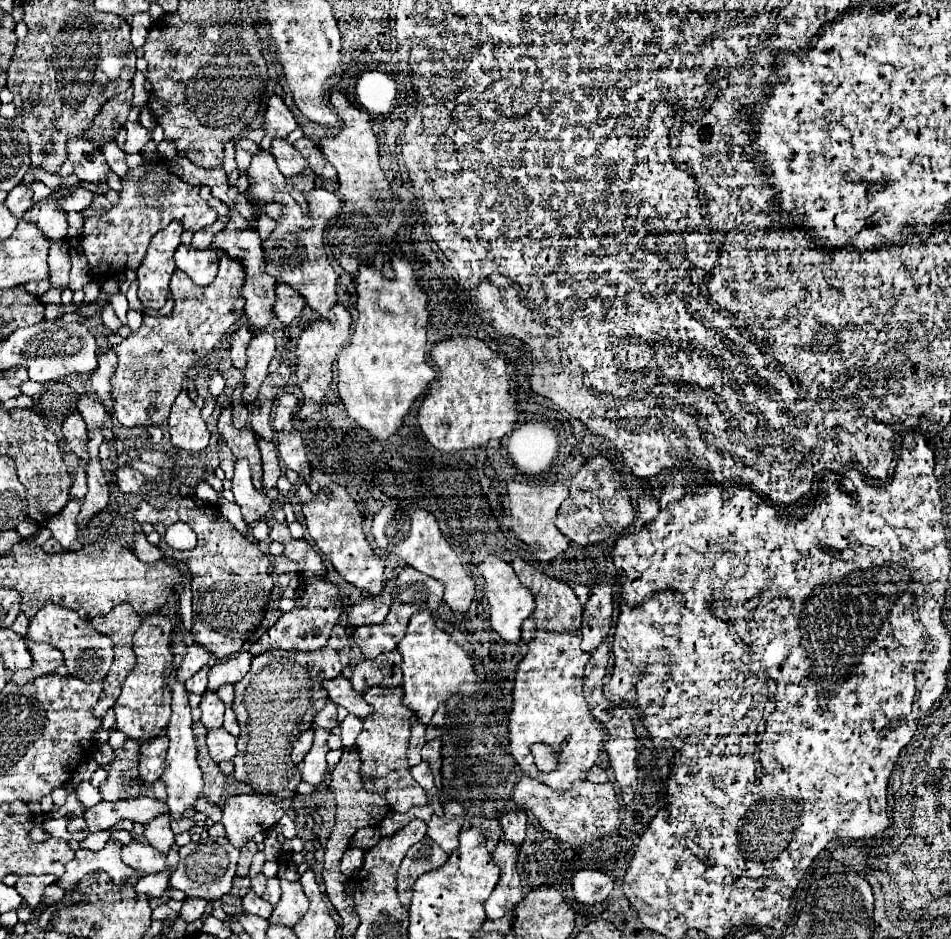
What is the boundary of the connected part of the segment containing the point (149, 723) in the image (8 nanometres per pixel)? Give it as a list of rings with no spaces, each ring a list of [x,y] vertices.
[[[148,616],[142,626],[138,628],[138,632],[134,634],[134,652],[136,652],[136,666],[134,670],[128,674],[124,686],[122,686],[122,694],[114,704],[114,712],[116,712],[116,728],[120,732],[124,732],[128,738],[132,740],[150,740],[160,736],[160,732],[168,726],[170,720],[170,692],[168,692],[168,672],[170,672],[170,664],[172,664],[172,652],[170,652],[170,640],[172,640],[172,622],[166,616]]]

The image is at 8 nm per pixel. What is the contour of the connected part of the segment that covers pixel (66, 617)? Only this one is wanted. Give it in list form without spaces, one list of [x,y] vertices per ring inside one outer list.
[[[46,604],[44,608],[40,608],[40,612],[30,622],[28,638],[32,642],[46,642],[50,646],[56,646],[64,654],[64,664],[70,676],[80,678],[84,682],[104,680],[114,660],[114,644],[108,636],[96,632],[90,622],[80,620],[80,616],[68,612],[68,608],[60,608],[56,604]]]

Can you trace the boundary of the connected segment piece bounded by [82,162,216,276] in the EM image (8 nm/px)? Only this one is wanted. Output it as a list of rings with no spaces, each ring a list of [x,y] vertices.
[[[142,162],[142,166],[128,172],[128,178],[122,180],[124,190],[120,192],[120,204],[102,214],[100,218],[86,218],[84,230],[82,230],[82,248],[88,258],[88,264],[92,268],[92,274],[96,276],[108,276],[106,272],[124,272],[124,270],[136,270],[148,250],[148,244],[152,236],[160,230],[164,230],[170,222],[180,222],[186,230],[202,230],[210,226],[216,220],[216,212],[200,198],[198,186],[182,182],[178,176],[172,176],[168,168],[162,162]]]

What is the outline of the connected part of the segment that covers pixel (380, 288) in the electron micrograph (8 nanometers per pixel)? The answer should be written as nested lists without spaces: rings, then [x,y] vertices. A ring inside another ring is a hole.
[[[402,254],[392,256],[392,270],[394,278],[386,278],[378,268],[368,268],[368,266],[360,266],[358,272],[354,274],[356,292],[358,292],[358,302],[356,302],[358,320],[350,344],[338,354],[336,360],[338,392],[340,400],[346,406],[348,416],[360,422],[362,428],[368,430],[378,440],[388,440],[388,436],[398,432],[402,418],[408,414],[414,400],[420,394],[424,394],[424,390],[436,376],[434,368],[426,362],[428,298],[420,288],[422,282],[416,278],[412,262]]]

